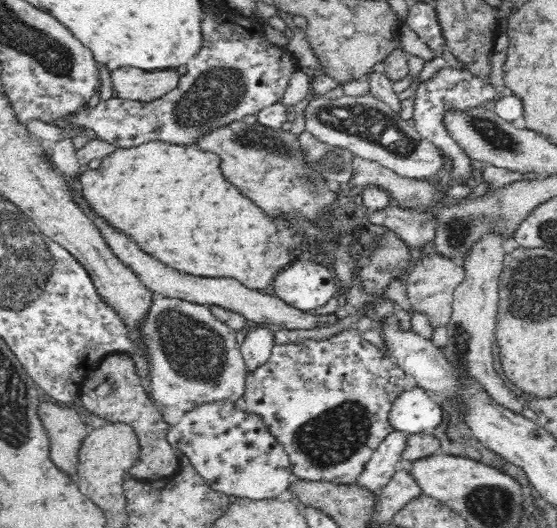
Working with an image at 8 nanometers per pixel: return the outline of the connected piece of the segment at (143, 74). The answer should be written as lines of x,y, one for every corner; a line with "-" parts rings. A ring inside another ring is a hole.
117,67
110,73
114,96
125,100
149,102
175,91
180,75
173,70
145,71
137,67

